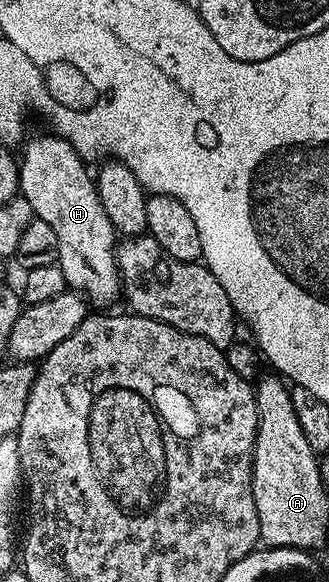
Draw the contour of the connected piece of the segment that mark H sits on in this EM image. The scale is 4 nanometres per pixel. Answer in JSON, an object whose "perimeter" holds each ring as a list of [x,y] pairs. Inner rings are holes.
{"perimeter":[[[35,136],[23,148],[23,156],[19,160],[19,190],[33,206],[36,217],[41,222],[49,222],[49,226],[57,234],[58,266],[61,274],[65,274],[68,289],[78,292],[92,305],[111,304],[121,296],[119,278],[119,257],[117,255],[117,233],[113,222],[109,222],[109,214],[105,214],[105,206],[101,206],[101,198],[94,175],[87,173],[88,165],[69,141],[61,137]]]}

